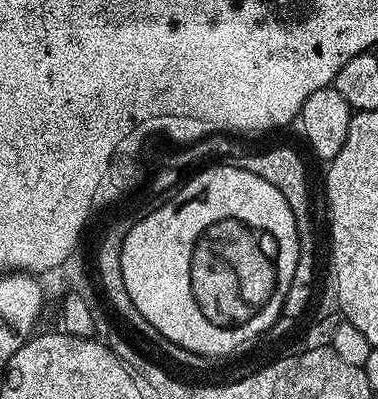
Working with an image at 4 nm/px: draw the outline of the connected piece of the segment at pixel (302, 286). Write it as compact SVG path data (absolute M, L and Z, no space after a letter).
M267 149L264 153L250 153L245 156L245 171L253 171L253 175L261 175L265 183L273 183L281 195L285 195L285 203L293 211L295 226L299 232L299 258L297 271L293 271L293 283L289 283L289 291L285 295L282 314L302 318L311 296L315 293L315 233L311 230L311 193L307 190L307 169L303 161L291 149Z

